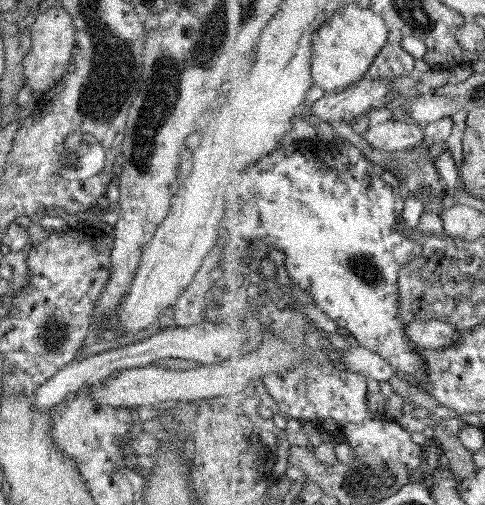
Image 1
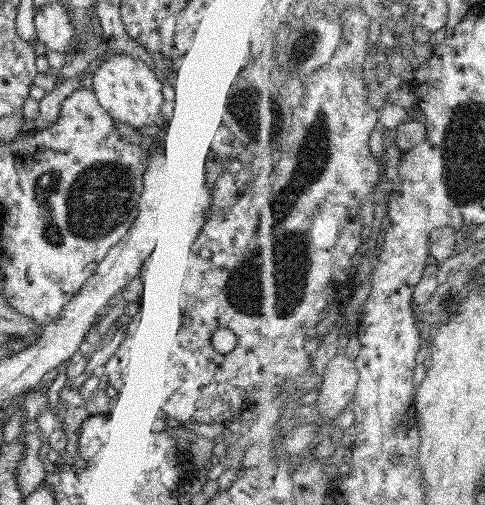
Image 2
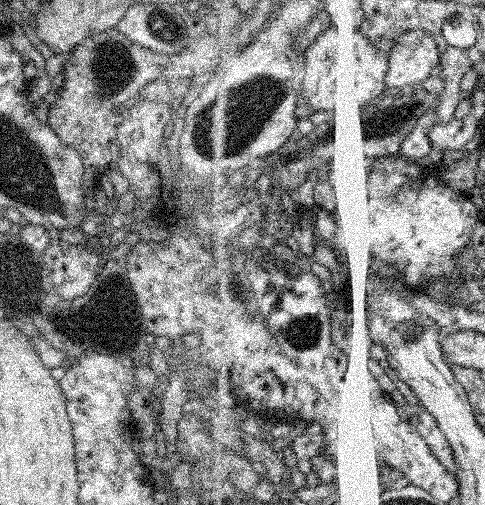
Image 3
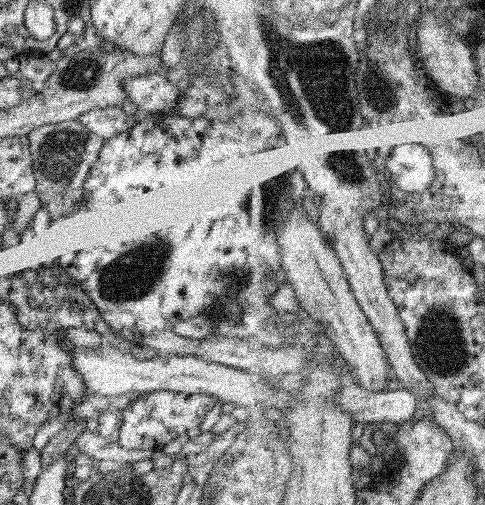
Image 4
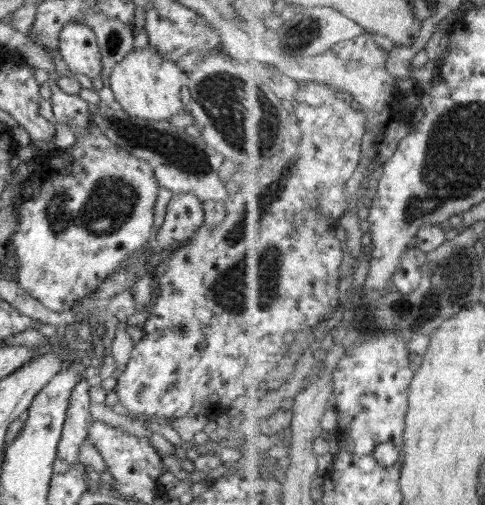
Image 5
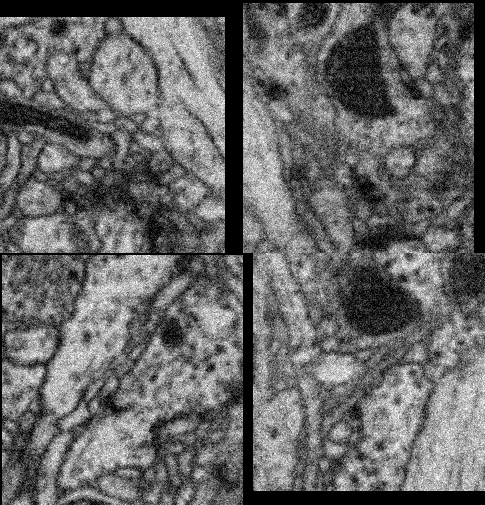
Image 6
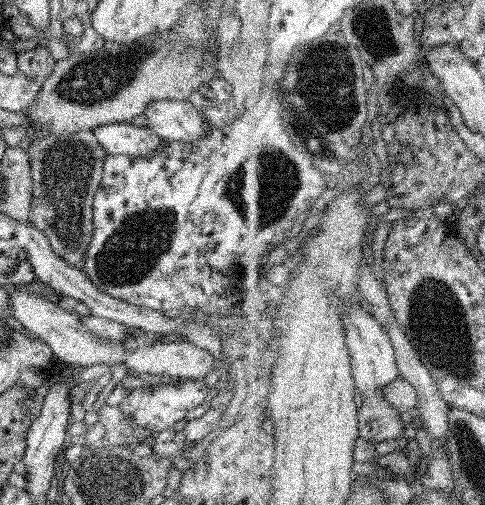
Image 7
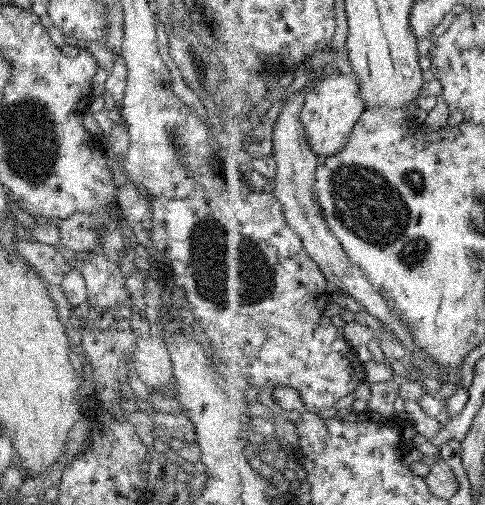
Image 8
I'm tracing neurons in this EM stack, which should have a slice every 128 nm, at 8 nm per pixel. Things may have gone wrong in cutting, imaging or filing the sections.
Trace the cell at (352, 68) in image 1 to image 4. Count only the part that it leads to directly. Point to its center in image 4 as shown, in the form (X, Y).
(139, 7)

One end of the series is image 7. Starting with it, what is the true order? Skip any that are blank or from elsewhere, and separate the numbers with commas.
7, 4, 1, 6, 3, 5, 2, 8

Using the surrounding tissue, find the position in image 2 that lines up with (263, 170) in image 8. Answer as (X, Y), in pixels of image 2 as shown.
(234, 175)

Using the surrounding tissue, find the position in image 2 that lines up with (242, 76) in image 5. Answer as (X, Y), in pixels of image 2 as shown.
(257, 81)

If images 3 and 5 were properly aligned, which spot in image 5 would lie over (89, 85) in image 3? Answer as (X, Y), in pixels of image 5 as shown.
(384, 84)

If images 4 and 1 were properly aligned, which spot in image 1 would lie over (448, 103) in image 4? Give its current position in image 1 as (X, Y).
(34, 111)

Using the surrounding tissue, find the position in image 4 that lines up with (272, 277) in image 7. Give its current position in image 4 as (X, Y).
(277, 294)

